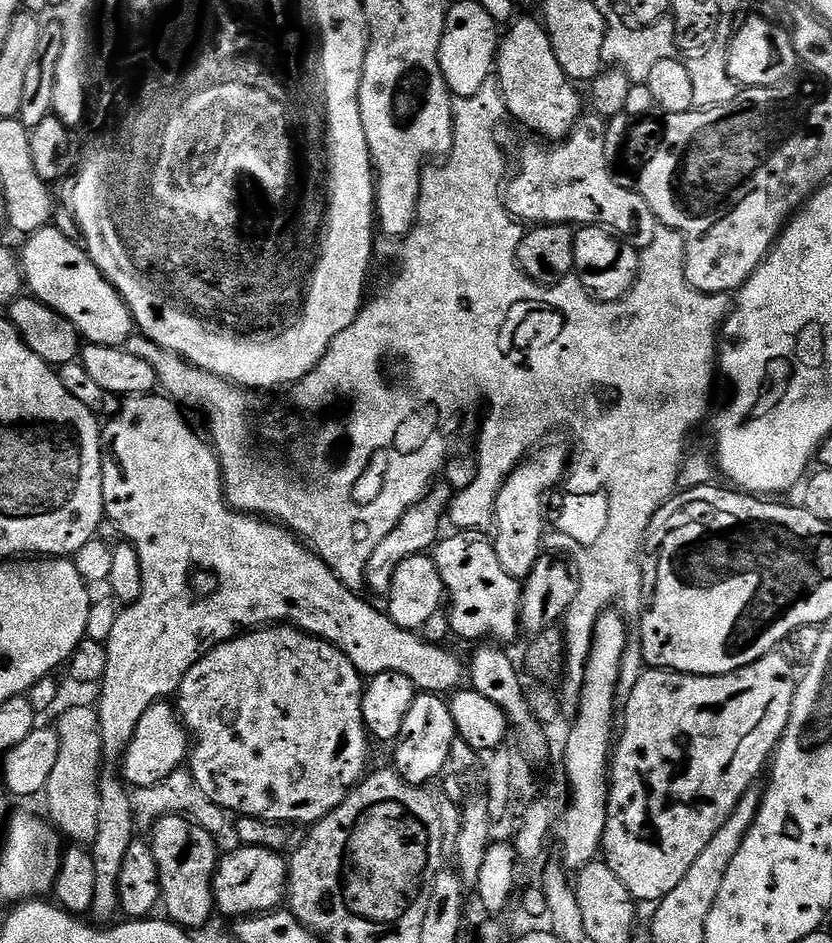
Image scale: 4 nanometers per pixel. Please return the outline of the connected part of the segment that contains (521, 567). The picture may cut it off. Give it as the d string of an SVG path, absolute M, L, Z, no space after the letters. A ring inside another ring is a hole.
M544 448L533 451L520 461L508 479L504 481L495 500L496 536L494 547L502 570L517 578L527 578L532 572L540 552L540 539L544 536L544 495L559 485L566 476L566 460L560 448Z

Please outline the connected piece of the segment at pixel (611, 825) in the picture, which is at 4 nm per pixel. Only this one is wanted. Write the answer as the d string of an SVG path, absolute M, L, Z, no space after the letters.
M773 650L768 655L762 657L761 660L755 660L750 666L739 668L736 673L731 672L725 676L686 676L683 673L675 673L667 670L644 670L644 673L636 680L636 685L628 692L628 701L622 704L622 720L624 716L624 733L619 733L618 739L615 741L612 754L610 757L610 779L608 782L608 813L606 814L606 826L604 827L604 842L602 845L602 856L608 865L609 871L619 881L624 888L625 893L633 901L652 900L651 902L659 902L664 899L666 894L670 894L670 890L674 890L674 886L678 886L678 882L682 882L682 878L686 878L686 870L690 870L690 866L694 866L694 861L698 859L698 854L702 854L702 850L706 850L706 846L710 846L710 838L714 838L714 834L718 834L718 830L722 830L724 823L730 818L730 814L740 804L745 796L749 795L752 780L756 780L760 776L760 771L765 771L766 765L770 760L770 753L775 749L776 743L780 737L784 735L784 727L788 725L788 716L792 712L792 694L794 691L794 676L792 680L792 664L784 656L779 656L779 651Z

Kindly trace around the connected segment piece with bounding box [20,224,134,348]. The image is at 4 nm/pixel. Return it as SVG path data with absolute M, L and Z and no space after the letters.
M49 224L46 227L39 228L33 233L27 240L29 240L26 246L22 250L22 260L20 256L20 266L22 262L22 272L20 268L20 274L24 276L24 280L31 292L31 297L39 301L47 308L51 309L58 317L69 324L69 327L88 344L94 344L98 346L106 346L110 348L119 348L133 335L134 329L132 329L132 316L134 316L133 309L128 308L124 304L123 298L117 294L116 288L111 282L108 281L100 272L100 267L94 263L93 257L81 246L81 248L72 240L70 240L60 229L56 228L54 224Z

